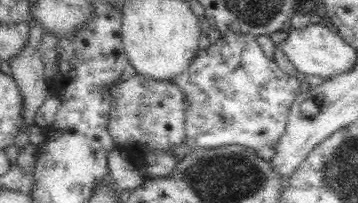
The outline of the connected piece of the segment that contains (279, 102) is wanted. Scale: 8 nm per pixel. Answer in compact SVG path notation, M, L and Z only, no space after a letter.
M228 32L221 35L220 40L208 44L208 48L198 48L190 66L169 80L183 94L184 144L191 149L237 145L256 152L260 159L268 162L284 134L291 104L300 92L300 81L301 77L282 72L275 60L264 56L256 38L250 34Z

